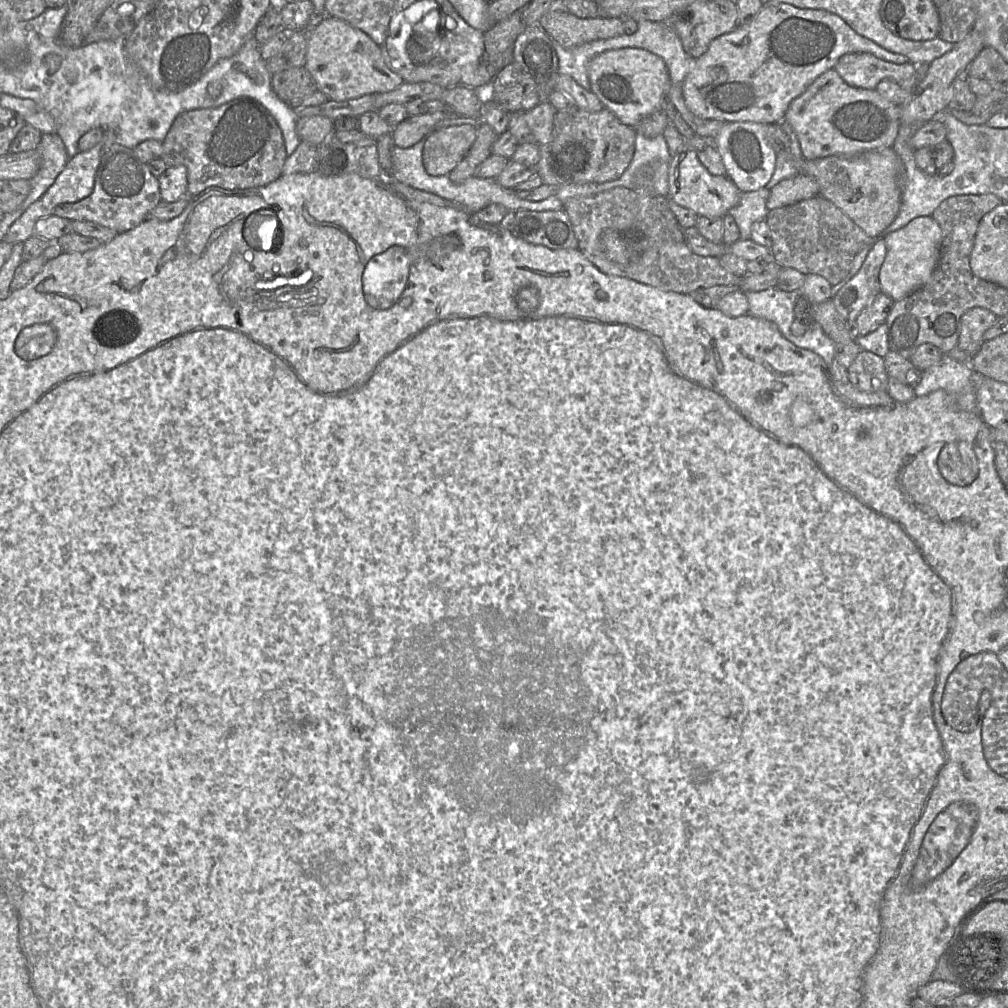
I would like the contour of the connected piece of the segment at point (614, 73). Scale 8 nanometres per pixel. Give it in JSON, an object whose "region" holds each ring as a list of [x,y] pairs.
{"region":[[[641,48],[609,50],[595,56],[588,67],[591,91],[622,123],[636,126],[645,117],[663,109],[672,84],[665,61]]]}

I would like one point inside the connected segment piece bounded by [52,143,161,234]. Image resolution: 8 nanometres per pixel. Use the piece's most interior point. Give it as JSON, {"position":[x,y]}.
{"position":[125,192]}

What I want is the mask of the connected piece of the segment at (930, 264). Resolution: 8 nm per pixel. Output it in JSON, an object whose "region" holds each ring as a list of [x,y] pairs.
{"region":[[[920,216],[912,219],[904,227],[884,236],[886,256],[879,272],[881,292],[894,302],[899,301],[923,287],[931,278],[939,259],[942,233],[938,223],[931,216]]]}

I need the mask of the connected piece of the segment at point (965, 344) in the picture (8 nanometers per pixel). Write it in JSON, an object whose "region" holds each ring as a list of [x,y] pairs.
{"region":[[[974,307],[966,311],[961,317],[961,331],[956,347],[974,357],[984,343],[984,333],[997,319],[998,316],[985,308]]]}

